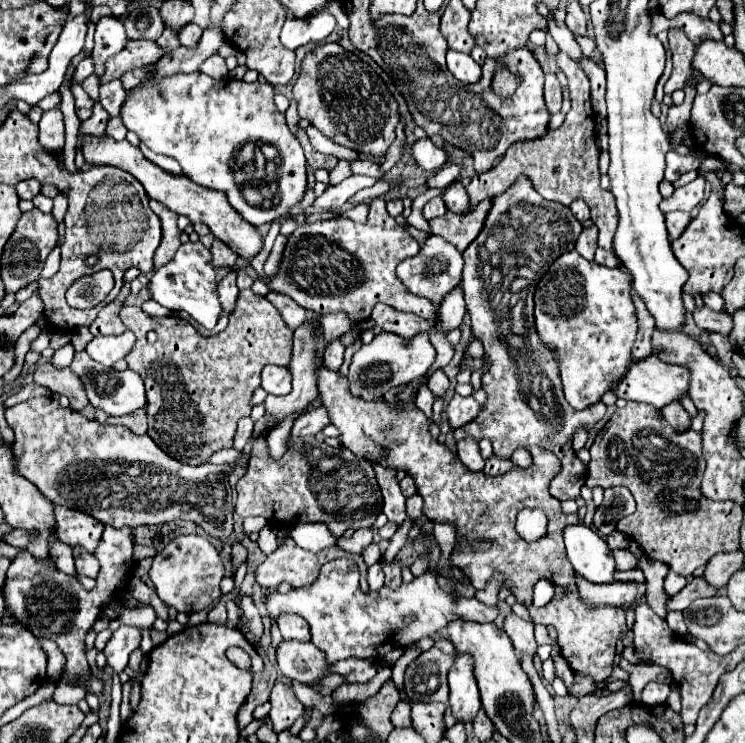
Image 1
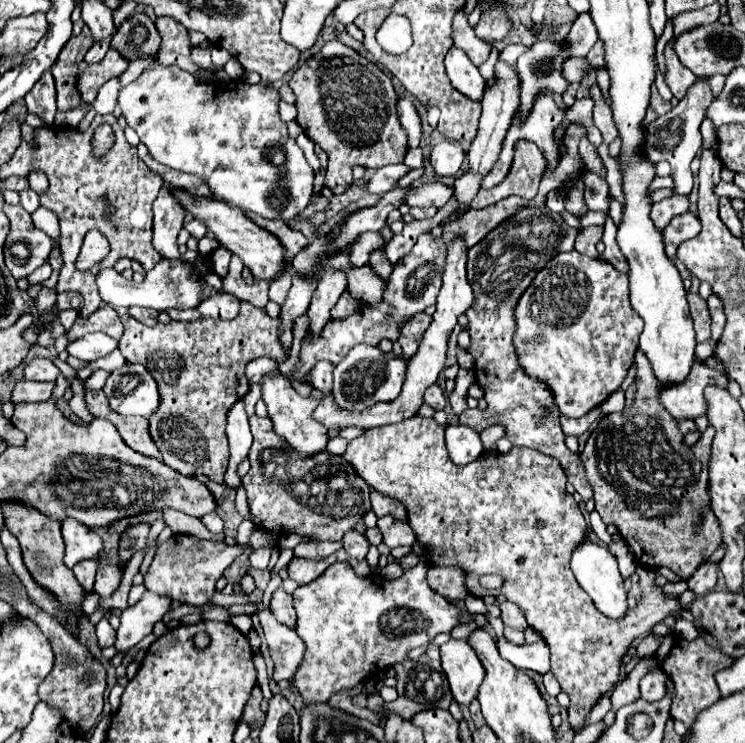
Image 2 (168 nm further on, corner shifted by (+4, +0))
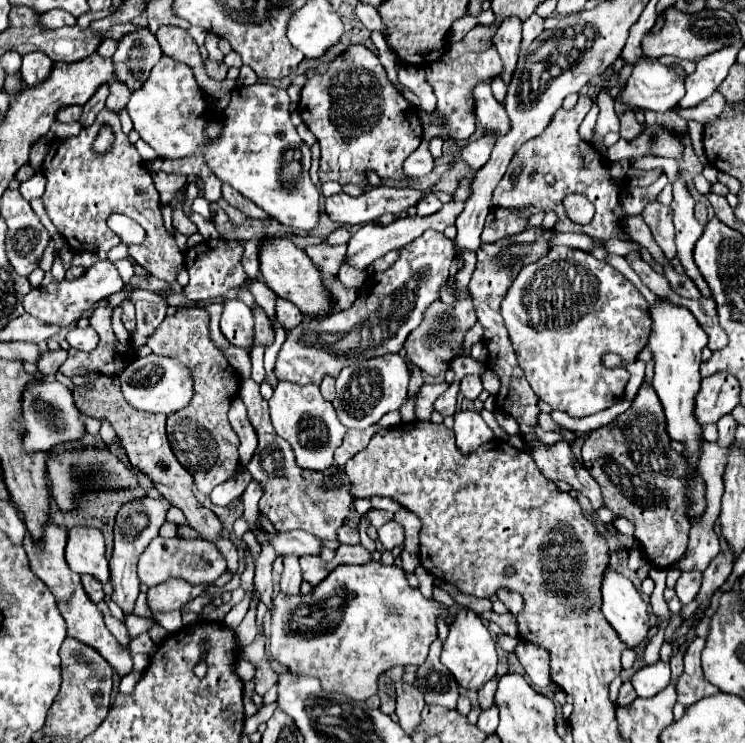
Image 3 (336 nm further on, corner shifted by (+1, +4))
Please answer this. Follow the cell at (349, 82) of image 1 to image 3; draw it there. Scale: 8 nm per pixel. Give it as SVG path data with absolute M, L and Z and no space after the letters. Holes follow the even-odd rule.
M350 46L342 56L330 62L326 74L316 74L308 70L308 82L300 94L300 116L310 132L318 138L322 148L320 158L320 180L336 180L338 184L368 184L366 174L374 170L380 178L402 180L404 160L420 146L422 142L422 122L418 108L410 104L388 80L384 66L378 56L364 46Z

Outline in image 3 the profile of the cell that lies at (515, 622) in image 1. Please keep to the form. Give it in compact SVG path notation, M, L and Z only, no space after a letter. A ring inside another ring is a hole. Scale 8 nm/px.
M500 588L498 592L496 592L496 596L498 596L498 600L502 600L506 606L508 606L508 610L512 612L512 614L518 614L520 610L522 610L522 596L520 594L516 594L516 592L512 592L512 590L508 590L508 588Z

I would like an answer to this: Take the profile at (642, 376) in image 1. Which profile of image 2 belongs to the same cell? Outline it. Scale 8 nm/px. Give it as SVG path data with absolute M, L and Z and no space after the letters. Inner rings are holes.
M695 362L691 366L687 380L683 380L683 384L667 384L667 386L659 384L657 388L659 402L675 420L681 420L681 418L695 420L697 416L707 412L707 404L703 398L703 388L707 384L727 386L727 378L717 370Z

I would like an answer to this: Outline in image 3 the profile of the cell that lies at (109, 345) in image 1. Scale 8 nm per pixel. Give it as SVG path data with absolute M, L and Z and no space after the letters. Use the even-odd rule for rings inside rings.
M72 328L66 336L68 344L76 350L84 350L84 352L92 352L98 346L98 334L94 332L94 328Z

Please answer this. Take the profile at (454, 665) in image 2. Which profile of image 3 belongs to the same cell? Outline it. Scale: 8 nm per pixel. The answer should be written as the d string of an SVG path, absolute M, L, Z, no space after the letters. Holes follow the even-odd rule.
M462 608L452 624L450 624L450 634L444 642L442 648L442 664L450 670L450 674L456 678L456 682L466 688L466 690L480 690L494 674L496 674L496 664L498 664L498 656L496 656L496 644L492 634L488 632L488 628L482 624L480 616L468 608Z

